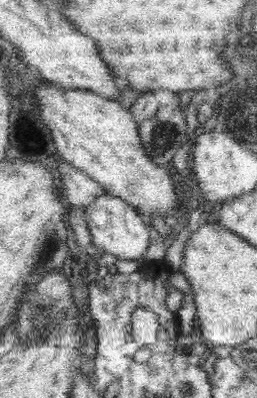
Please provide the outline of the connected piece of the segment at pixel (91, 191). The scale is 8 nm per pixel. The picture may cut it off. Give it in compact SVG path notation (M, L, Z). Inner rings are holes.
M64 160L58 161L54 169L56 179L60 179L60 188L64 192L64 199L69 205L86 209L92 205L100 195L107 193L106 188L98 181L88 177L83 170L68 164Z

